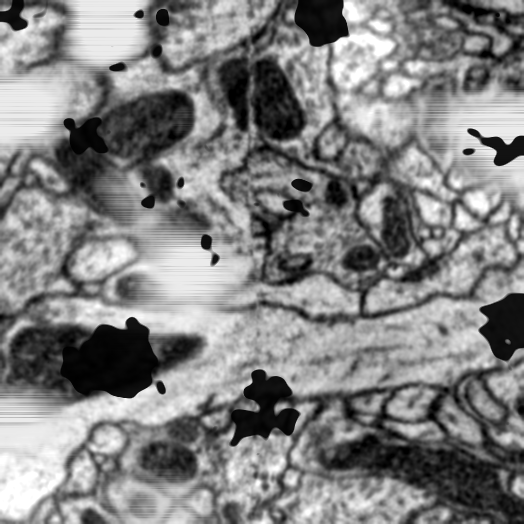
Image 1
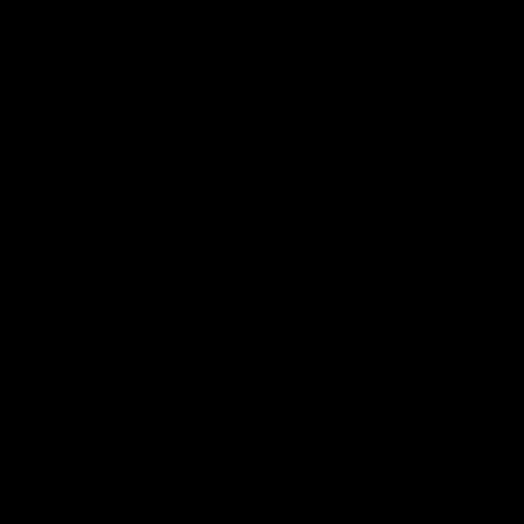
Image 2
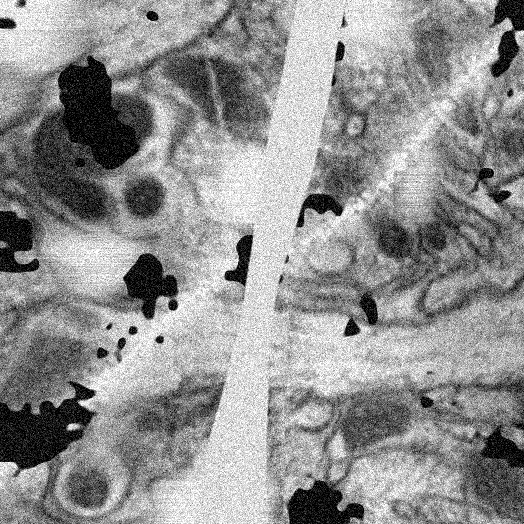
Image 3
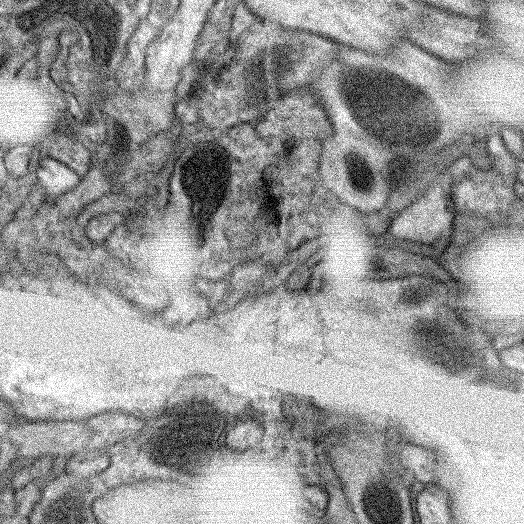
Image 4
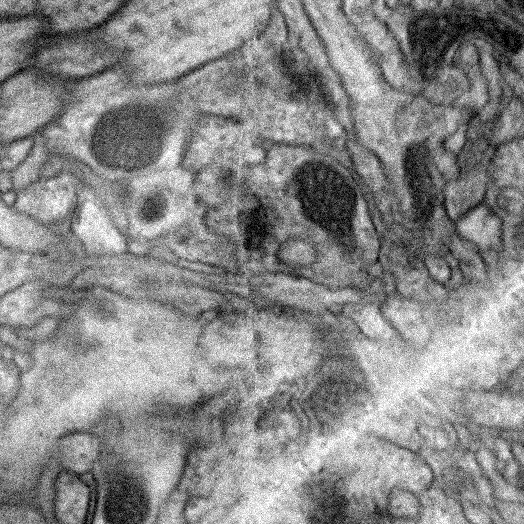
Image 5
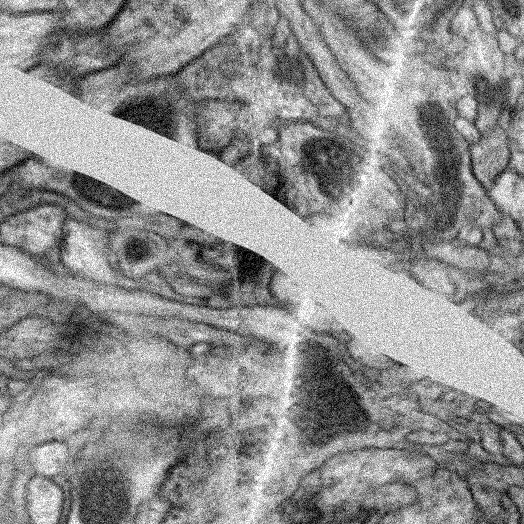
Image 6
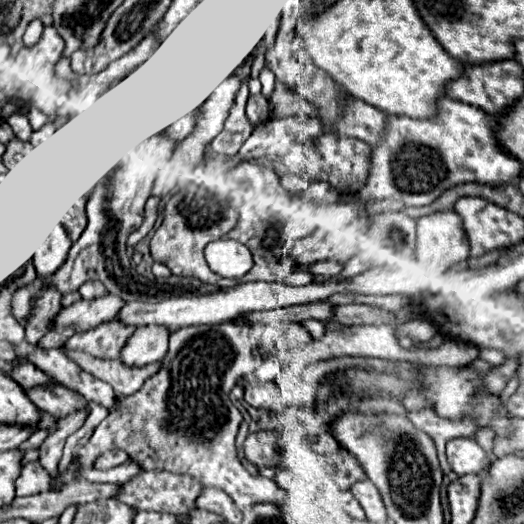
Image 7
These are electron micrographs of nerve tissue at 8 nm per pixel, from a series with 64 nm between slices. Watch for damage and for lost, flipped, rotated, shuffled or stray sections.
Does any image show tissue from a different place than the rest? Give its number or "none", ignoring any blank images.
none

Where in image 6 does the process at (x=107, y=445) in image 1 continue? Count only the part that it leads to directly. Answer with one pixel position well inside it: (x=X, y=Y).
(x=48, y=458)

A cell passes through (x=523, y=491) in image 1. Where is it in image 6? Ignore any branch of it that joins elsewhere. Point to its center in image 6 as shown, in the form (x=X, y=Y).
(x=491, y=442)

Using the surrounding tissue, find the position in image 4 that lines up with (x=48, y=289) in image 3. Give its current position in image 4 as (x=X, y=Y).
(x=452, y=268)

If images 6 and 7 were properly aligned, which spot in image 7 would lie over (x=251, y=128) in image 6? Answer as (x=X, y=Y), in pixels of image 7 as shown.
(x=308, y=170)

